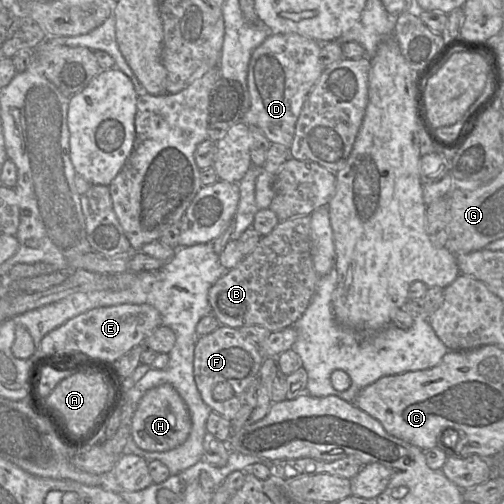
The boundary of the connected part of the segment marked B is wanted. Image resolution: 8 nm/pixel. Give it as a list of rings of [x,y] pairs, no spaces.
[[[297,216],[279,222],[235,268],[225,271],[210,288],[208,301],[221,325],[236,329],[259,325],[275,332],[293,326],[303,315],[315,294],[319,278],[311,254],[311,217]]]

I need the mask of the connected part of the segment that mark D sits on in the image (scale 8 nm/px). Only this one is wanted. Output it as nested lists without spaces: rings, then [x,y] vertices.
[[[270,34],[252,53],[248,71],[249,108],[242,122],[250,128],[259,128],[271,144],[291,147],[295,126],[310,91],[321,76],[325,67],[320,58],[322,44],[299,34]]]

